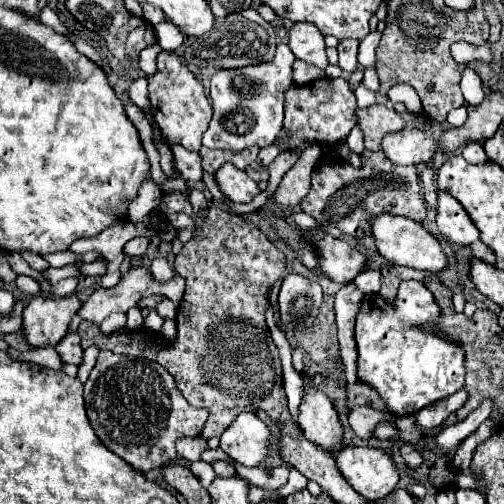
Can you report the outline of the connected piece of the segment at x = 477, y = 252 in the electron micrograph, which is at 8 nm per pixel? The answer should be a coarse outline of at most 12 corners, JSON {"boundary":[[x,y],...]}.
{"boundary":[[482,240],[470,244],[472,254],[488,264],[496,262],[492,252]]}

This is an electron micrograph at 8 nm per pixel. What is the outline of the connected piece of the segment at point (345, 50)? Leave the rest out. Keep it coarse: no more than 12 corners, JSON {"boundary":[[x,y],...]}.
{"boundary":[[358,40],[338,44],[340,68],[354,72],[358,68]]}

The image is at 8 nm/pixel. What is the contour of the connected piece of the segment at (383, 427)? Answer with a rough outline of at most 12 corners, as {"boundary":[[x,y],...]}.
{"boundary":[[380,422],[374,438],[400,440],[400,430],[392,422]]}

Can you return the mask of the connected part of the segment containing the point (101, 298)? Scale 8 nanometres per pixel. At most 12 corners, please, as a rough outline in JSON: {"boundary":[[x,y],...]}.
{"boundary":[[132,268],[114,288],[98,288],[78,316],[102,324],[142,298],[184,298],[184,278],[160,284],[146,268]]}

